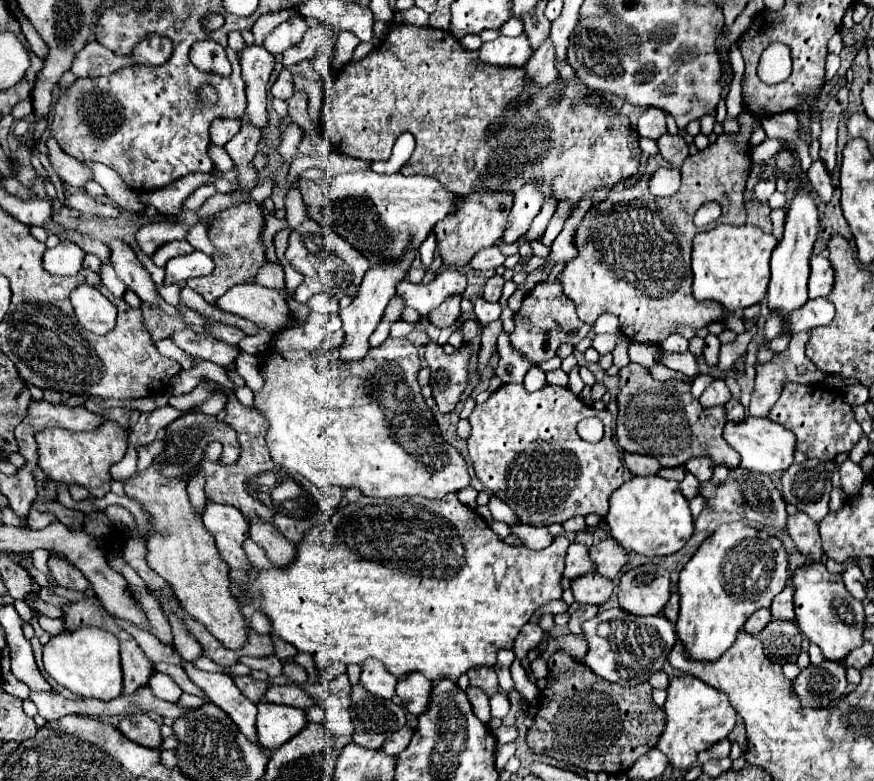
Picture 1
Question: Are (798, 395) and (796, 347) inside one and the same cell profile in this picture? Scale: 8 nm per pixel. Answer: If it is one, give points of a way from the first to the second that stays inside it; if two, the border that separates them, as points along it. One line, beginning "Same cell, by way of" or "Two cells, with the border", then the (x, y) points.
Two cells, with the border (768, 417), (772, 406), (780, 398), (780, 394), (786, 384), (822, 384)

